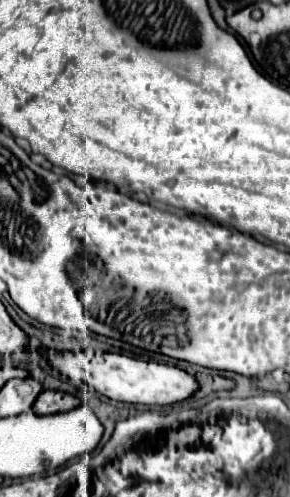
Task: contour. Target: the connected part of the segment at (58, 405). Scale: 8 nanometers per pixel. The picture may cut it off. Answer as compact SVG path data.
M43 390L33 404L35 414L59 414L81 406L81 400L73 394L59 392L59 390Z

